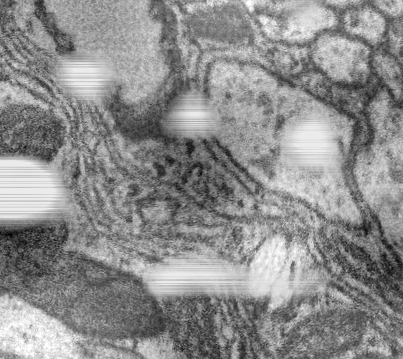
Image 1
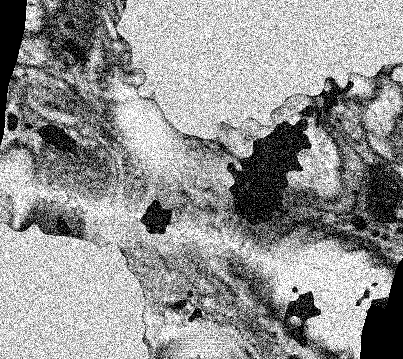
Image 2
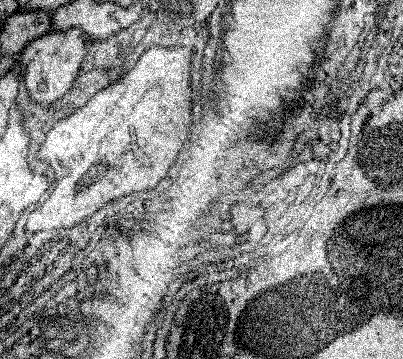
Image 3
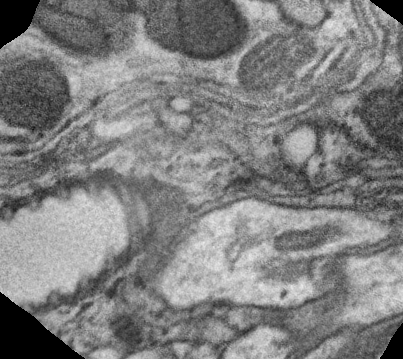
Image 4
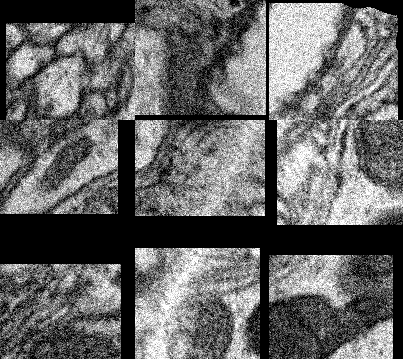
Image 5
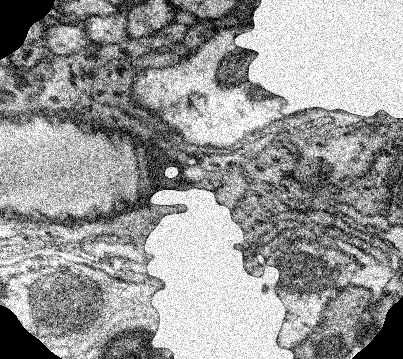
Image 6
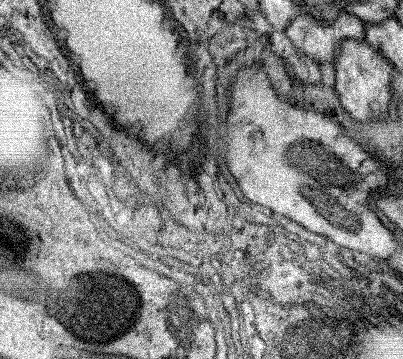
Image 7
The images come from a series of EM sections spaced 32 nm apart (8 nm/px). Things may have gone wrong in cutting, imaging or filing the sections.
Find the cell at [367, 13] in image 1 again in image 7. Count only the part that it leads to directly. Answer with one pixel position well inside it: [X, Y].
[391, 40]

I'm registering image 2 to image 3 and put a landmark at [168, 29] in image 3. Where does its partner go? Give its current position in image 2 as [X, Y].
[357, 179]

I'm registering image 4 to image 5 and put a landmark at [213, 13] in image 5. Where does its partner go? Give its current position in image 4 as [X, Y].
[108, 300]

